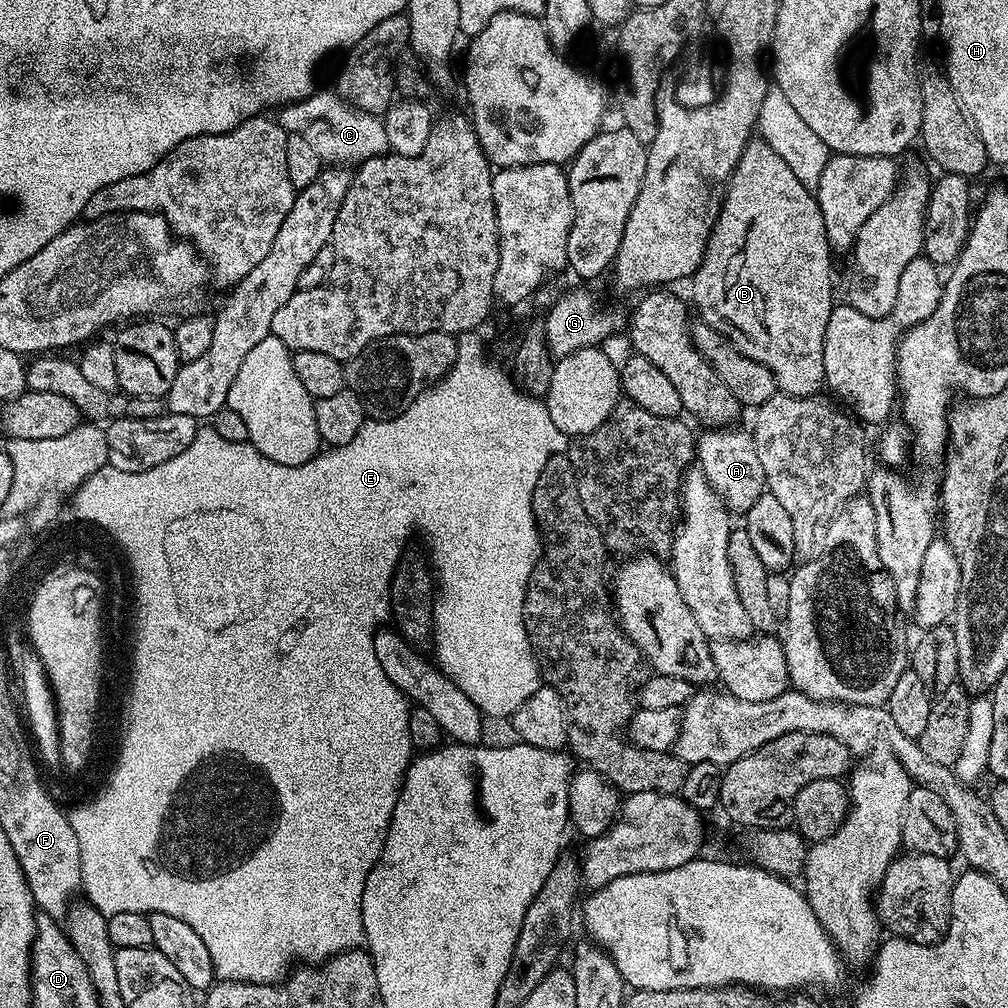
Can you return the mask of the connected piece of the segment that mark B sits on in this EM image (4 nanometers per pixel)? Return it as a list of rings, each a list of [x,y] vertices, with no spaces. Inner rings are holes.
[[[753,138],[748,141],[747,146],[745,146],[742,150],[742,156],[738,158],[738,162],[734,166],[732,176],[728,180],[728,187],[724,189],[724,204],[720,208],[720,213],[718,214],[718,218],[716,219],[716,225],[714,226],[714,230],[712,231],[710,238],[708,239],[708,245],[706,246],[706,250],[704,251],[704,257],[702,258],[702,262],[698,266],[698,270],[692,277],[690,277],[693,300],[691,300],[691,303],[694,305],[694,308],[694,303],[696,303],[696,308],[698,311],[700,311],[699,319],[703,321],[703,323],[709,324],[710,327],[714,330],[718,330],[718,334],[722,334],[727,340],[731,342],[732,345],[734,345],[734,347],[736,347],[738,350],[742,350],[742,354],[746,354],[748,358],[754,358],[754,362],[762,362],[762,366],[766,366],[766,368],[770,370],[770,374],[774,374],[774,378],[776,379],[776,387],[781,393],[783,393],[783,395],[816,396],[817,393],[819,393],[819,388],[821,387],[823,389],[826,384],[823,368],[823,339],[826,337],[826,324],[830,319],[831,310],[834,305],[834,299],[832,299],[832,255],[834,255],[834,252],[828,242],[826,226],[824,225],[824,215],[822,214],[822,210],[820,209],[819,202],[816,201],[813,189],[802,186],[802,182],[798,182],[798,177],[796,177],[794,173],[792,173],[790,166],[786,166],[785,160],[783,160],[778,154],[776,154],[764,139]]]

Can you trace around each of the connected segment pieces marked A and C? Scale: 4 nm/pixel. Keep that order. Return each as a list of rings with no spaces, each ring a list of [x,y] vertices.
[[[712,426],[699,433],[696,436],[695,459],[712,489],[723,498],[729,513],[746,514],[766,490],[762,462],[758,459],[754,438],[751,431],[744,429],[743,432],[740,426]]]
[[[313,91],[304,100],[295,100],[279,109],[278,123],[285,132],[305,136],[318,150],[321,161],[328,166],[359,166],[389,151],[386,126],[377,113],[364,112],[343,100],[335,91]]]

